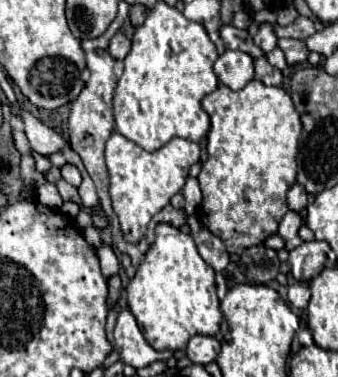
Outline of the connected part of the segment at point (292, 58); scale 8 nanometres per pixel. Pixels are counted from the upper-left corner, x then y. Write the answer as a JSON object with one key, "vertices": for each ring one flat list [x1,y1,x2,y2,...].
{"vertices":[[280,39,278,47,284,51,286,63,288,65,296,65,296,63,304,63,308,59,308,47,304,41,298,39]]}

